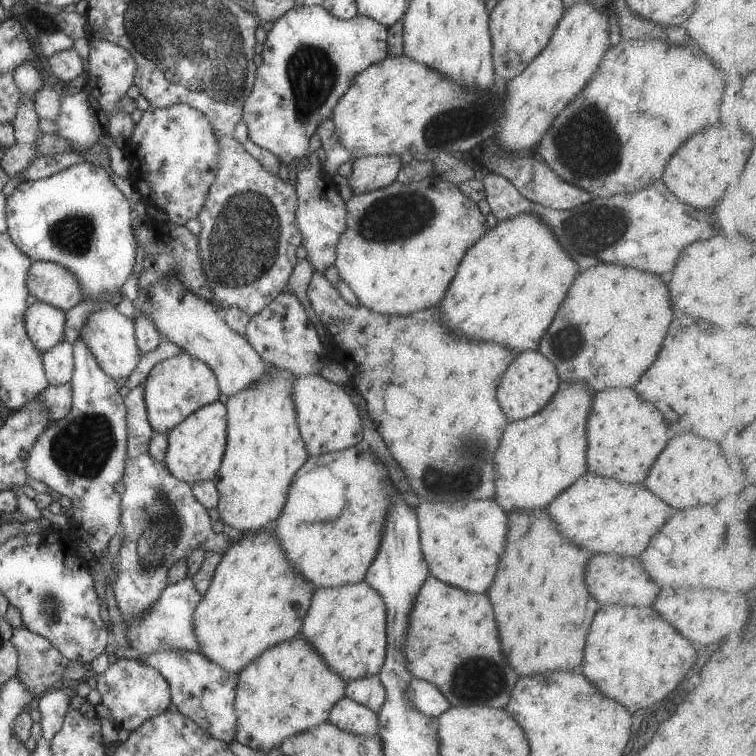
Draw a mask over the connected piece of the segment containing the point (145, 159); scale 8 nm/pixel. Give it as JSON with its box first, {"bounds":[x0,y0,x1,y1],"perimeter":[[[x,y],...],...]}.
{"bounds":[122,103,217,225],"perimeter":[[[176,103],[167,108],[157,108],[150,105],[147,106],[147,108],[143,110],[141,120],[133,126],[131,135],[129,136],[129,141],[127,142],[126,147],[122,149],[122,154],[128,158],[130,163],[130,174],[128,175],[128,180],[131,183],[131,186],[133,186],[133,190],[136,190],[137,193],[144,198],[145,203],[165,212],[168,222],[177,225],[184,225],[187,220],[197,217],[199,210],[201,210],[201,206],[203,206],[203,202],[205,202],[205,194],[207,194],[207,190],[209,189],[211,182],[213,182],[213,178],[215,178],[215,156],[217,155],[217,148],[217,140],[215,140],[215,136],[211,130],[209,122],[207,122],[207,118],[205,118],[201,112],[194,110],[187,104]]]}

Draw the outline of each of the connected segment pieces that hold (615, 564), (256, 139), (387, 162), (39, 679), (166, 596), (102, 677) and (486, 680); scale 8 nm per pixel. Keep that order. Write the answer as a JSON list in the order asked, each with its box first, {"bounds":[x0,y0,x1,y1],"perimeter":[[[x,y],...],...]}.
[{"bounds":[585,554,659,607],"perimeter":[[[593,554],[587,570],[585,570],[585,582],[589,594],[599,604],[613,604],[617,606],[645,607],[653,604],[659,588],[655,582],[649,580],[649,576],[643,572],[639,557],[627,558],[627,556],[615,556],[615,554]]]},{"bounds":[242,5,387,170],"perimeter":[[[294,5],[273,23],[263,42],[262,62],[256,67],[253,87],[242,107],[242,122],[249,140],[277,156],[282,170],[286,166],[301,168],[315,128],[323,120],[331,119],[333,106],[363,70],[387,57],[386,37],[387,29],[371,18],[357,14],[351,19],[339,19],[318,5]]]},{"bounds":[345,155,401,194],"perimeter":[[[399,155],[363,156],[352,162],[351,174],[345,182],[352,194],[365,194],[394,182],[401,169]]]},{"bounds":[8,627,68,698],"perimeter":[[[24,627],[13,628],[8,641],[17,652],[17,680],[27,692],[38,698],[52,690],[68,661],[47,640]]]},{"bounds":[121,578,201,653],"perimeter":[[[185,578],[177,583],[165,586],[155,604],[145,608],[143,616],[138,620],[121,618],[126,628],[126,640],[129,648],[137,650],[139,653],[154,652],[155,650],[177,650],[196,652],[197,643],[193,636],[193,626],[191,626],[191,614],[195,606],[201,600],[201,595],[197,594],[193,586],[192,578]]]},{"bounds":[95,659,170,731],"perimeter":[[[116,659],[103,674],[97,674],[95,681],[101,704],[110,712],[113,725],[118,729],[133,731],[145,720],[166,711],[170,703],[168,683],[155,668],[137,660]]]},{"bounds":[401,575,517,709],"perimeter":[[[430,575],[417,590],[407,614],[401,652],[411,678],[433,684],[450,707],[480,705],[503,709],[517,680],[513,668],[507,662],[503,664],[493,608],[487,596],[463,592]]]}]

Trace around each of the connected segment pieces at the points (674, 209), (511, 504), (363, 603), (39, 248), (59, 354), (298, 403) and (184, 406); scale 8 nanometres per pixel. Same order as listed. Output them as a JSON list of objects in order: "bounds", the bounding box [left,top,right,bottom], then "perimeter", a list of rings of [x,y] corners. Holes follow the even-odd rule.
[{"bounds":[482,173,719,274],"perimeter":[[[488,173],[482,180],[483,187],[485,188],[485,197],[487,204],[489,204],[489,210],[498,222],[503,220],[509,220],[509,218],[515,218],[517,214],[523,214],[523,212],[529,212],[533,214],[535,218],[539,218],[543,224],[549,226],[549,230],[553,232],[555,240],[561,244],[561,248],[575,260],[577,264],[577,272],[583,272],[599,262],[613,262],[613,264],[621,264],[619,260],[623,260],[623,266],[631,266],[631,268],[637,268],[637,270],[647,270],[649,274],[663,274],[663,272],[669,272],[679,256],[679,252],[695,242],[695,240],[703,240],[703,238],[711,238],[711,234],[717,234],[719,232],[719,224],[715,220],[715,214],[709,210],[695,210],[687,204],[683,204],[665,188],[665,184],[659,179],[657,182],[653,182],[649,188],[645,190],[637,190],[637,192],[631,192],[631,194],[617,194],[611,196],[611,198],[595,198],[590,202],[578,205],[577,207],[569,210],[555,210],[549,209],[539,204],[529,202],[517,192],[517,190],[508,182],[503,176],[499,174]],[[643,222],[643,228],[635,228],[637,224]]]},{"bounds":[493,382,592,512],"perimeter":[[[560,382],[551,400],[539,412],[507,424],[493,456],[495,504],[505,512],[519,508],[545,508],[561,490],[587,471],[585,422],[592,392],[583,384]]]},{"bounds":[296,582,386,683],"perimeter":[[[367,582],[314,590],[309,608],[296,635],[303,638],[335,672],[348,683],[361,676],[378,676],[386,654],[385,606]]]},{"bounds":[6,161,137,314],"perimeter":[[[83,161],[45,179],[18,183],[6,198],[7,233],[13,245],[30,261],[55,262],[69,270],[81,288],[81,300],[91,298],[99,302],[99,306],[93,308],[93,314],[108,304],[116,303],[121,296],[121,286],[132,272],[137,244],[132,233],[130,204],[131,201],[117,190],[105,169]]]},{"bounds":[42,342,72,385],"perimeter":[[[59,342],[51,349],[42,351],[42,366],[48,385],[70,383],[72,374],[72,346]]]},{"bounds":[291,375,362,456],"perimeter":[[[300,375],[291,384],[291,402],[295,410],[297,430],[308,456],[345,450],[362,444],[362,426],[357,408],[344,388],[319,375]]]},{"bounds":[143,352,220,434],"perimeter":[[[183,352],[157,362],[144,380],[143,401],[147,421],[157,433],[167,434],[189,414],[218,400],[220,394],[214,373],[203,362]]]}]

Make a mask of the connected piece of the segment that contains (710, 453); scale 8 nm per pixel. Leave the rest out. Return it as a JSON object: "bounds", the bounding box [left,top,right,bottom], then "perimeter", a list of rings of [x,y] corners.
{"bounds":[643,434,747,508],"perimeter":[[[677,434],[667,442],[667,448],[659,454],[653,466],[643,480],[645,488],[663,498],[671,508],[687,508],[687,506],[701,506],[717,502],[719,498],[727,498],[731,494],[741,494],[745,490],[747,476],[745,468],[739,462],[731,462],[731,458],[723,458],[719,446],[707,438],[699,438],[695,434]]]}

